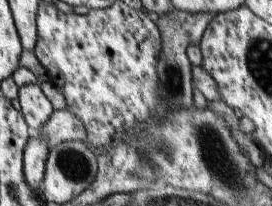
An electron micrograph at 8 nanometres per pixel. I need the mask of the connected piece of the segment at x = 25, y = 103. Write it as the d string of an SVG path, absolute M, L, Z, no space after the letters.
M30 83L18 88L19 104L24 119L32 133L36 133L51 118L53 106L36 84Z

